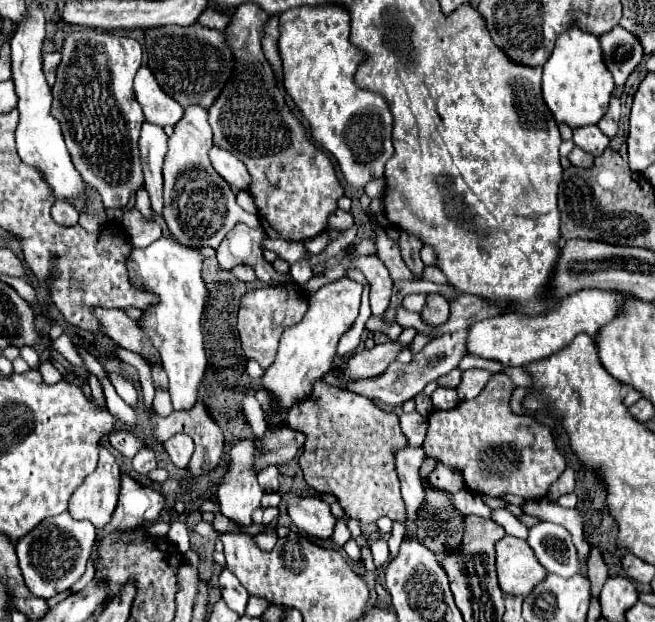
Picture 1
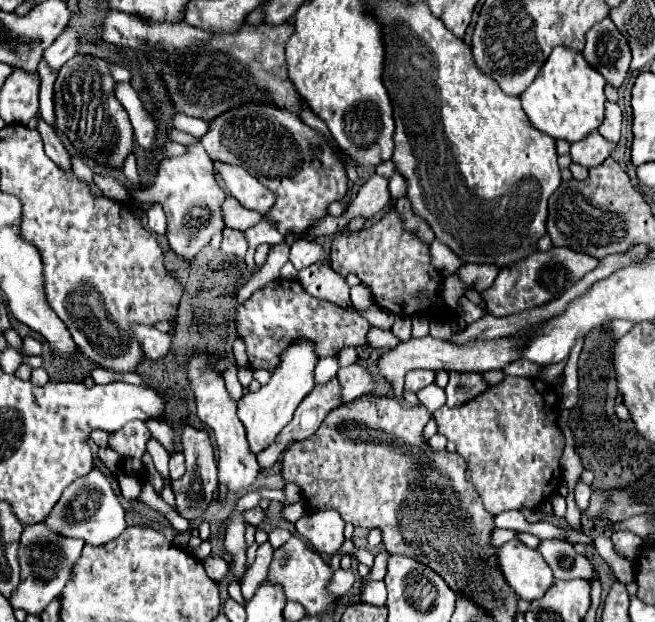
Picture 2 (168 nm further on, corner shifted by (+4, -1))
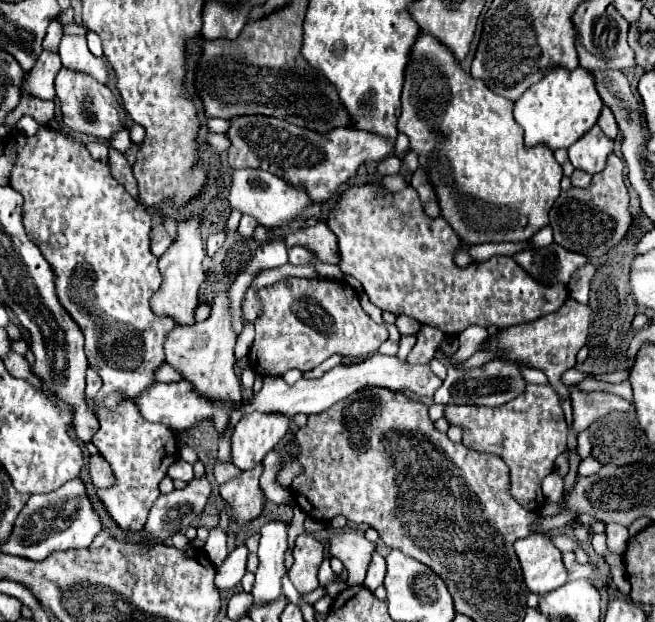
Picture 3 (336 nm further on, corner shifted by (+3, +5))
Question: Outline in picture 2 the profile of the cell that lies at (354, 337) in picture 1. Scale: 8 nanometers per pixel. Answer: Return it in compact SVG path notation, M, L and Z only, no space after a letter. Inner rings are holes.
M337 356L333 358L321 358L317 364L315 364L315 370L313 370L313 376L315 376L315 384L325 384L329 382L335 372L339 370L337 366Z

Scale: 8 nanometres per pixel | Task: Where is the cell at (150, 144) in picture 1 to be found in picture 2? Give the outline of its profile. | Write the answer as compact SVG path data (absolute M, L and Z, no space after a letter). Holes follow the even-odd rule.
M155 204L151 210L147 210L147 228L151 232L155 232L157 236L165 236L167 230L167 220L163 214L163 208L159 204Z

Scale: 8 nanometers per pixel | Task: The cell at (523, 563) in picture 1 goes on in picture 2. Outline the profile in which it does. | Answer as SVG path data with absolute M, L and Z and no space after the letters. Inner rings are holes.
M509 540L499 548L499 566L515 594L523 600L537 600L553 584L553 572L537 550L519 540Z

